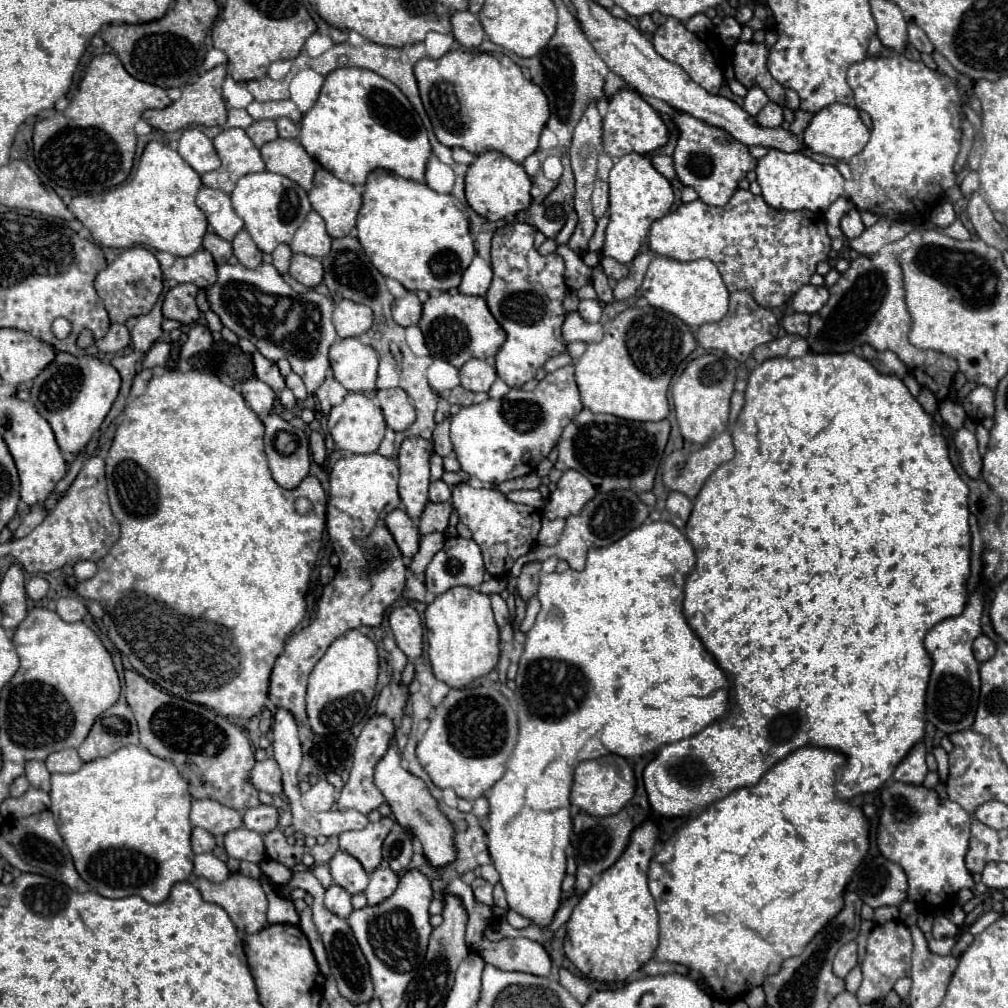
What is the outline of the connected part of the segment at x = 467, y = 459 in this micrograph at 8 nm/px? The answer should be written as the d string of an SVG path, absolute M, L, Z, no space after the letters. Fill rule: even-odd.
M573 365L547 373L547 377L537 383L535 391L513 387L501 399L487 399L479 405L463 407L451 419L451 441L461 469L479 481L493 485L529 475L543 459L547 459L569 419L581 409L583 403L575 383Z

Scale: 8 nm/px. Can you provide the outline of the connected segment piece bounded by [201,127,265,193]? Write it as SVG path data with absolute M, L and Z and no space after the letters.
M239 127L225 129L213 139L213 145L221 159L221 167L201 177L203 185L207 187L215 187L225 193L231 193L239 177L265 169L261 153L251 143L245 129Z

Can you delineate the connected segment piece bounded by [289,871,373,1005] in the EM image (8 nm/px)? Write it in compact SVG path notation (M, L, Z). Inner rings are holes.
M295 872L289 887L301 887L305 889L309 895L313 895L313 923L325 943L327 955L329 955L329 965L331 965L331 975L337 981L339 993L343 997L347 997L351 1003L369 1003L373 997L373 985L371 985L371 977L369 977L369 967L367 961L363 959L363 953L359 951L359 945L355 943L355 937L351 935L351 927L347 923L347 919L337 917L335 913L331 913L329 909L325 909L323 905L323 885L311 875L311 872Z

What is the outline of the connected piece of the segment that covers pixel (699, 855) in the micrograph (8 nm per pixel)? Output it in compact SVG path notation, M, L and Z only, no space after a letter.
M801 747L789 753L779 763L775 763L775 767L771 767L757 785L735 789L727 797L707 805L701 815L685 821L663 843L661 851L655 851L647 875L649 875L649 891L659 911L661 933L659 933L659 947L655 951L657 961L671 961L671 963L687 965L689 967L687 977L693 981L703 977L705 981L701 981L699 987L717 999L739 999L751 987L761 985L767 975L779 971L779 963L783 959L803 953L803 947L827 925L827 921L831 921L843 909L843 891L847 887L847 881L853 877L857 865L863 861L869 849L869 821L863 815L863 809L849 805L849 801L841 799L835 791L837 773L843 765L845 765L843 753L837 753L833 749L823 749L823 747Z

